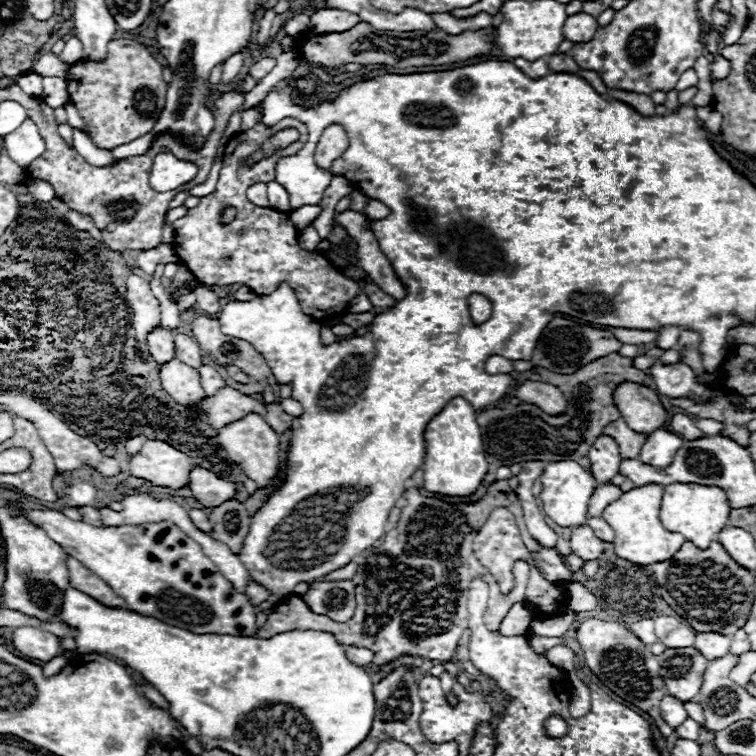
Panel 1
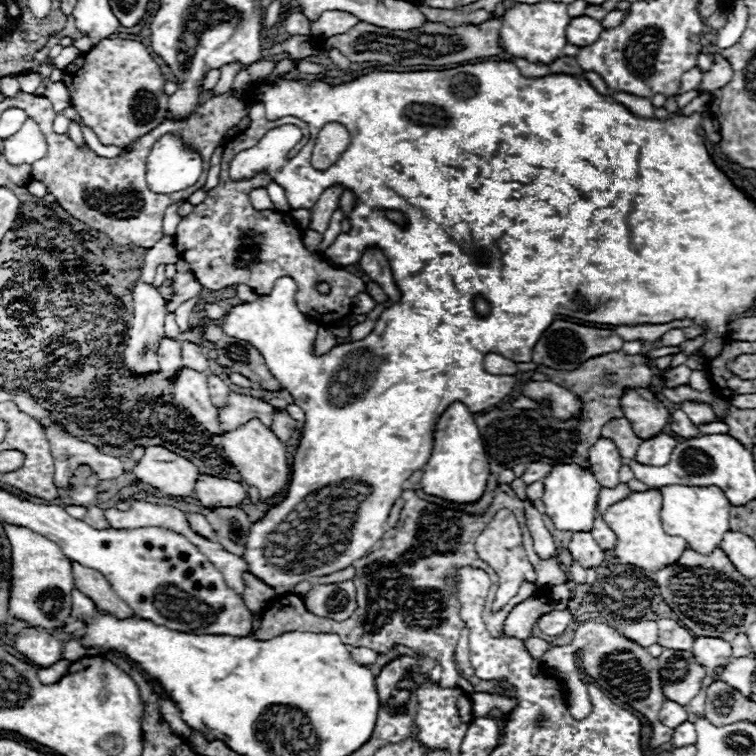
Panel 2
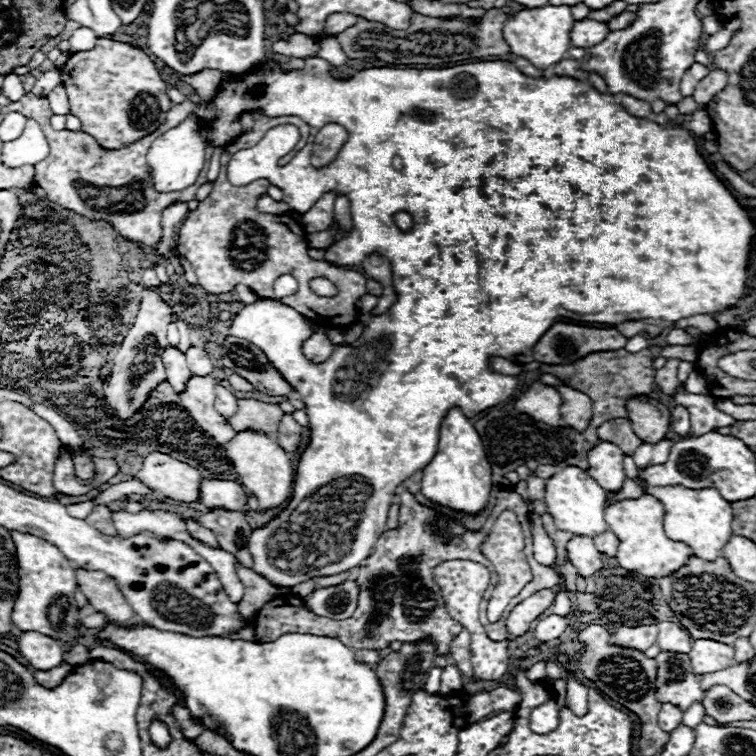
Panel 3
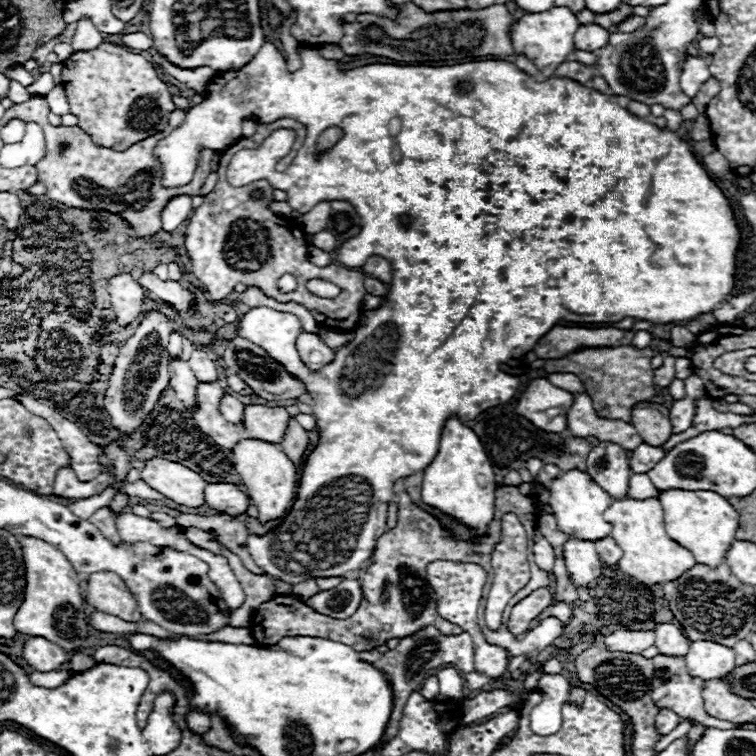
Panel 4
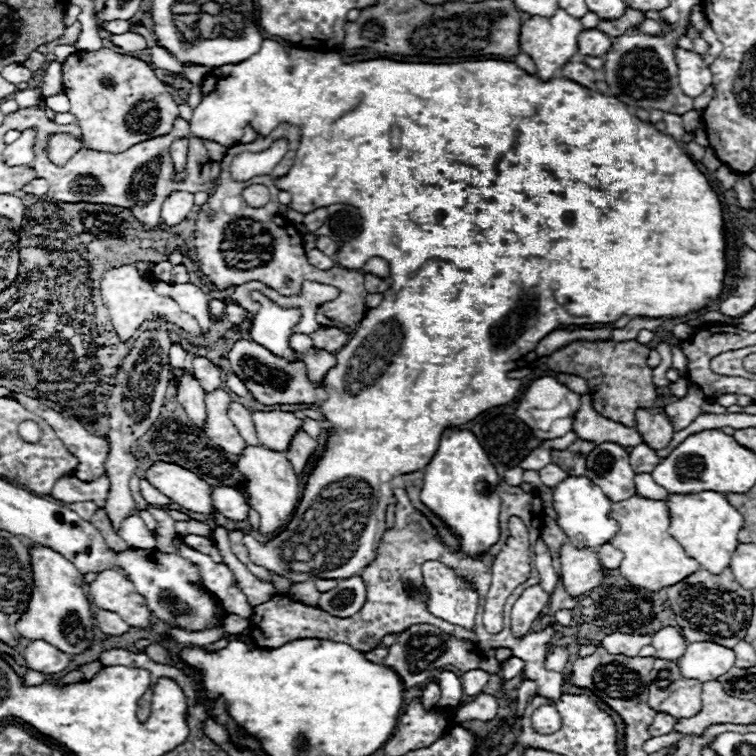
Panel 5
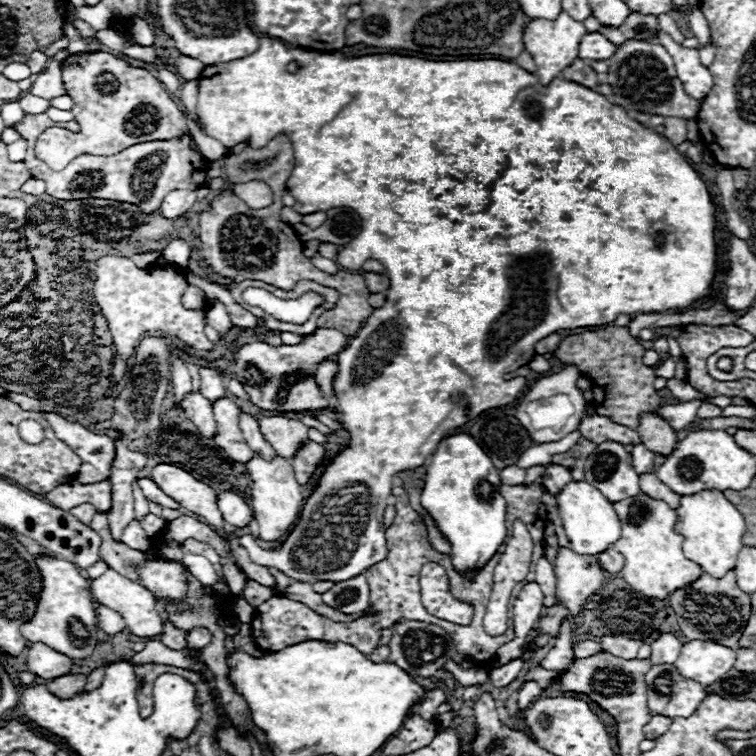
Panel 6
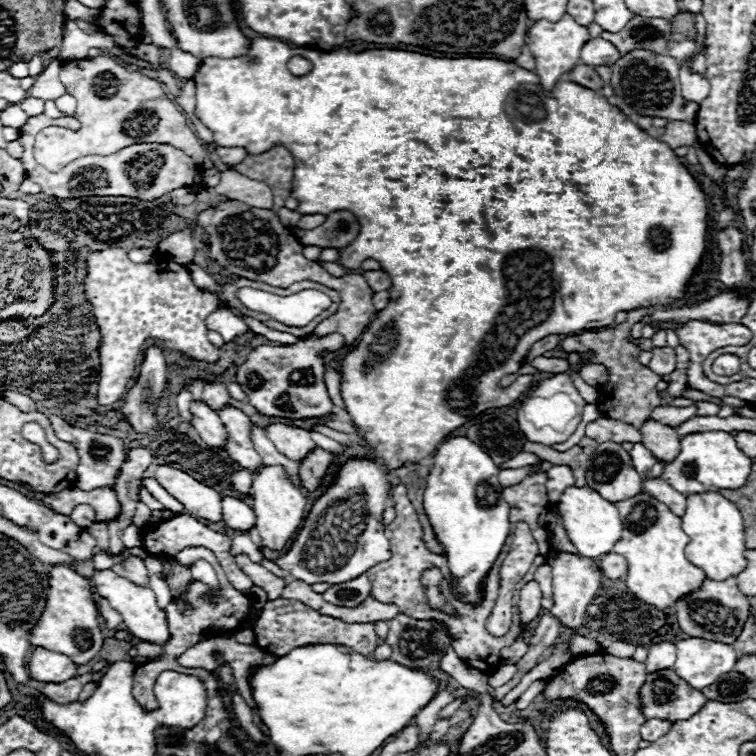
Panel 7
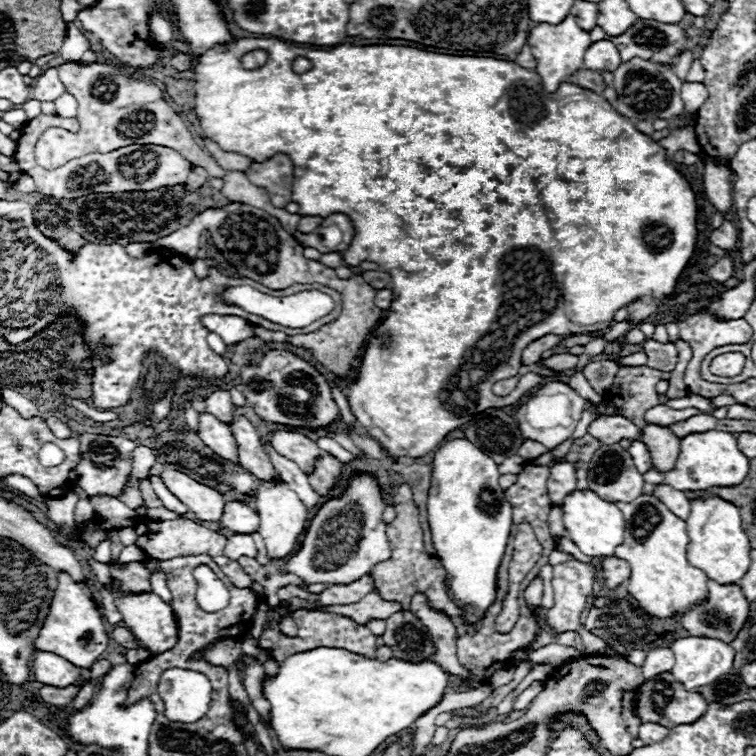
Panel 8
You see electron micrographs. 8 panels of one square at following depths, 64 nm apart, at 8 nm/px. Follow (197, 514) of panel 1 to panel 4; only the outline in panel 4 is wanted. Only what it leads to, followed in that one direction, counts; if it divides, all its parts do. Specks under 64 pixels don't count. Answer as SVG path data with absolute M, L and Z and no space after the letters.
M188 528L188 530L184 530L184 534L186 534L186 538L188 538L192 544L196 544L198 548L204 548L204 550L208 550L208 552L212 552L212 554L220 554L220 544L216 542L216 538L214 538L210 532L206 532L206 530L196 530L196 528Z

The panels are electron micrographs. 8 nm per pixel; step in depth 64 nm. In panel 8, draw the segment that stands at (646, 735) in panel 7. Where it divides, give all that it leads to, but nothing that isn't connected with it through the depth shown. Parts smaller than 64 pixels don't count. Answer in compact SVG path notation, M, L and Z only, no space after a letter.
M646 722L646 724L640 724L638 736L646 746L650 746L650 744L664 740L668 736L668 728L660 728L660 724L648 724Z

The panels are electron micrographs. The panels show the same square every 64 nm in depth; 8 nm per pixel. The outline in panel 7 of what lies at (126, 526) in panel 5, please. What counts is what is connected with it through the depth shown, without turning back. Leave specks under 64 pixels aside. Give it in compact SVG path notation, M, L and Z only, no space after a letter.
M130 524L124 530L124 534L122 534L122 542L124 542L126 548L134 548L134 546L142 548L142 532L140 532L140 528L134 526L134 524Z

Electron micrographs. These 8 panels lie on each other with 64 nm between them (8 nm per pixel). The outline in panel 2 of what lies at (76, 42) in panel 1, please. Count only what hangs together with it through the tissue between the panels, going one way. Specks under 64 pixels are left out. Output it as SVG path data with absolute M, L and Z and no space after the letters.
M71 44L68 47L64 47L61 53L53 59L54 65L63 70L70 62L73 62L81 52Z

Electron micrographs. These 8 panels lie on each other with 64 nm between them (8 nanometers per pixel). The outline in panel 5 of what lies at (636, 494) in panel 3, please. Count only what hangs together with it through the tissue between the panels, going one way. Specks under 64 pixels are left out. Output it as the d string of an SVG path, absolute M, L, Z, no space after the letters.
M636 474L636 494L652 500L666 500L670 492L662 486L658 486L652 478L652 474Z

